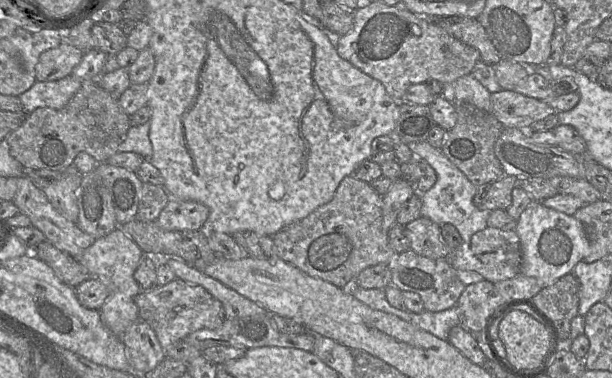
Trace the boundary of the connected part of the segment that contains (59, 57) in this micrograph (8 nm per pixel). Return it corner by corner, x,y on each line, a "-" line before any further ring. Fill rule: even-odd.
62,41
58,47
44,51
36,64
37,81
55,81
72,74
80,63
84,52

